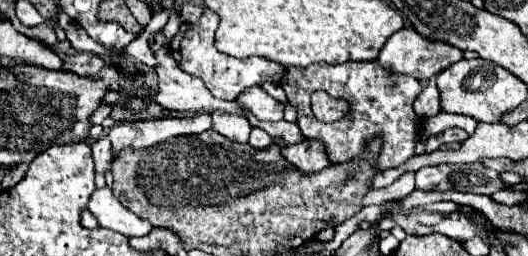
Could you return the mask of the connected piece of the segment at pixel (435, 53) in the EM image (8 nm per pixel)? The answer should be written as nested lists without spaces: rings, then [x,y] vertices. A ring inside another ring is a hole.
[[[401,28],[399,32],[395,32],[385,42],[379,56],[381,56],[381,66],[385,66],[389,70],[409,74],[409,76],[413,76],[417,80],[429,80],[431,76],[437,76],[439,72],[443,72],[451,64],[459,62],[463,58],[463,52],[459,52],[459,48],[455,48],[455,46],[451,46],[447,42],[439,42],[439,40],[431,40],[427,36],[421,36],[413,28]]]

